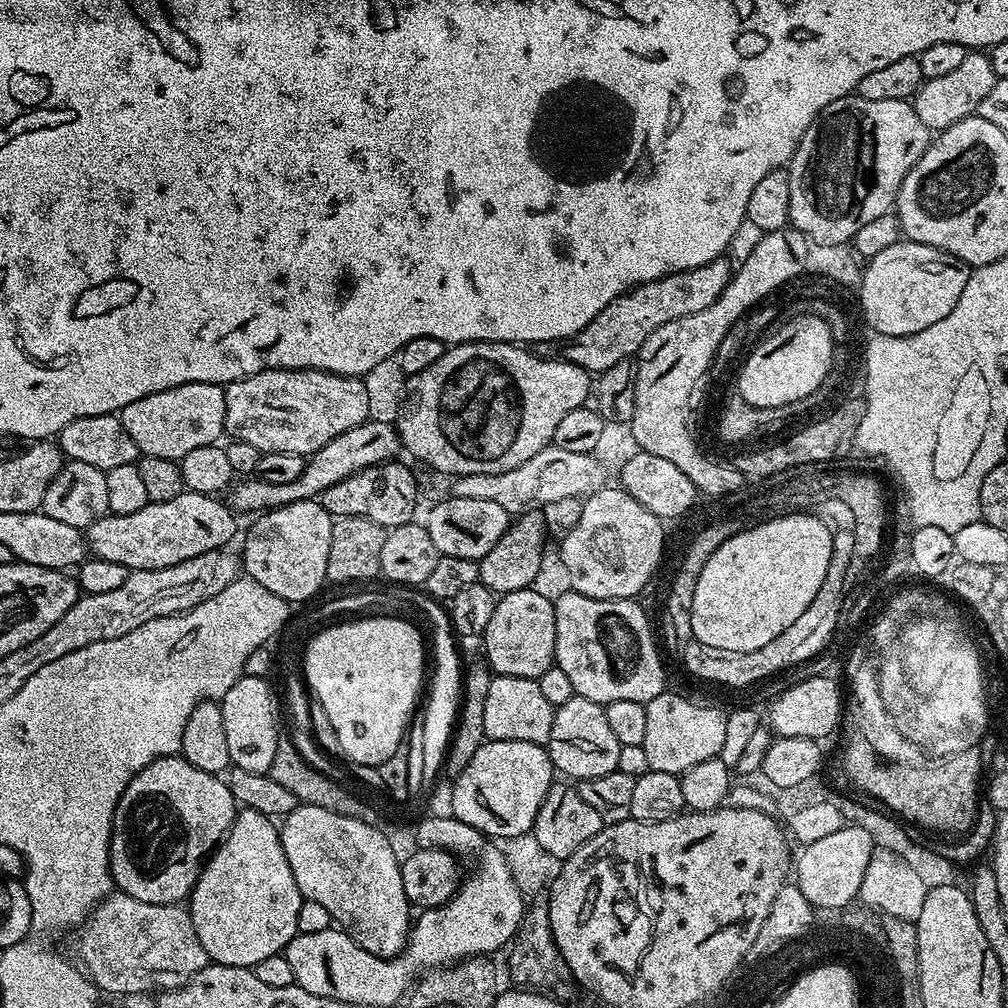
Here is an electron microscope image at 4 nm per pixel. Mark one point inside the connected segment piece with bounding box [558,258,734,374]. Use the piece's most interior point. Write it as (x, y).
(615, 334)

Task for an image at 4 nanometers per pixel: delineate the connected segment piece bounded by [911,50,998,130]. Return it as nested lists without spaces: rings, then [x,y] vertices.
[[[969,50],[966,58],[962,58],[961,64],[952,73],[942,74],[942,78],[925,80],[916,91],[911,106],[928,129],[943,130],[954,122],[973,115],[979,109],[982,98],[990,94],[997,79],[991,55],[980,50]]]

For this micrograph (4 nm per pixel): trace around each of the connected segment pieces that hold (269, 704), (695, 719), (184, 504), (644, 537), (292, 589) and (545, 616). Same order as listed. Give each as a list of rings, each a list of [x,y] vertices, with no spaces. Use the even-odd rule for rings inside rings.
[[[243,675],[219,701],[232,764],[254,774],[268,773],[270,762],[274,762],[274,754],[278,750],[278,738],[282,734],[280,720],[276,717],[276,696],[268,682],[263,676]]]
[[[672,690],[658,694],[658,698],[644,705],[644,709],[646,738],[643,746],[649,769],[680,776],[698,762],[715,760],[719,757],[722,742],[726,739],[725,709],[711,708],[708,704],[695,704],[694,701],[687,700]]]
[[[186,490],[178,498],[170,498],[170,502],[149,502],[142,510],[134,510],[134,514],[98,518],[86,530],[91,555],[141,572],[178,566],[178,562],[198,558],[198,554],[227,549],[236,536],[237,513],[220,500],[223,499]]]
[[[605,486],[588,496],[580,508],[580,517],[572,524],[572,529],[560,544],[560,560],[568,575],[567,587],[573,592],[598,598],[599,600],[626,600],[635,598],[642,586],[657,575],[656,567],[664,556],[664,528],[660,517],[656,516],[642,502],[638,502],[619,486]]]
[[[319,499],[299,500],[283,504],[277,508],[269,508],[257,515],[256,520],[248,528],[244,536],[244,552],[242,551],[242,568],[247,579],[262,582],[270,594],[278,594],[278,598],[289,602],[308,600],[323,584],[326,584],[326,558],[330,558],[330,534],[334,517],[320,505]]]
[[[535,587],[505,592],[496,601],[496,609],[482,637],[484,656],[489,669],[497,676],[517,676],[537,680],[546,670],[554,667],[555,603],[547,600]]]

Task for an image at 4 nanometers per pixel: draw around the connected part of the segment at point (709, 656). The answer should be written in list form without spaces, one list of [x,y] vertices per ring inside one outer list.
[[[818,586],[818,594],[814,594],[814,602],[810,602],[810,606],[806,606],[806,610],[802,610],[802,614],[798,614],[798,618],[794,618],[794,622],[790,622],[790,626],[786,626],[786,630],[782,630],[782,634],[778,634],[774,642],[766,642],[766,646],[753,652],[718,650],[714,646],[706,646],[702,642],[691,639],[683,645],[684,668],[690,675],[697,676],[700,680],[709,680],[712,684],[725,684],[728,688],[744,688],[747,684],[758,683],[759,680],[767,681],[788,668],[785,660],[788,660],[789,653],[806,636],[809,636],[809,633],[812,633],[816,625],[820,624],[832,602],[830,590],[822,590],[822,586]]]

